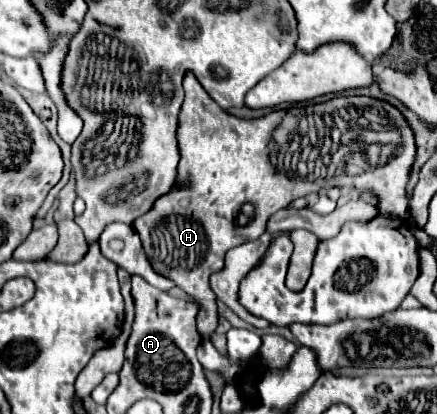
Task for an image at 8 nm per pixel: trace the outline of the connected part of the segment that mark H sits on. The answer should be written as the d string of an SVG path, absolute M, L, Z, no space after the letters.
M186 75L184 79L184 103L178 115L178 131L176 131L176 139L178 139L178 149L180 149L180 163L178 163L178 175L176 175L176 185L160 199L156 199L154 207L138 217L138 221L134 221L134 229L138 231L140 239L142 239L142 247L148 255L150 265L154 267L154 271L158 275L164 275L166 279L170 279L176 287L180 287L182 291L186 291L192 301L198 305L198 333L202 335L202 339L206 339L218 325L218 313L216 313L216 297L208 285L208 277L222 269L224 265L224 255L236 247L242 245L250 239L260 237L266 231L266 223L268 219L280 211L286 209L292 201L306 197L310 193L318 193L322 187L352 187L356 191L372 191L376 195L378 201L378 211L380 215L386 217L400 217L406 219L408 213L408 201L404 197L404 187L410 175L410 167L414 163L414 155L416 155L416 147L414 147L414 137L412 131L408 127L408 123L404 121L404 117L398 113L398 109L394 109L392 105L384 103L384 101L376 101L370 99L370 105L374 105L374 109L378 109L378 113L382 113L382 117L386 117L386 131L394 131L394 151L390 155L390 159L386 161L386 165L382 167L358 167L354 171L344 171L340 175L330 177L328 175L328 167L322 161L322 145L318 145L318 137L314 137L314 141L286 141L286 145L282 145L282 137L286 137L286 129L282 129L282 121L286 121L286 113L280 111L272 111L268 115L264 115L262 119L238 119L228 115L224 109L220 109L214 101L210 101L210 97L206 95L206 91L202 89L202 85L198 85L198 81L194 79L194 75Z

